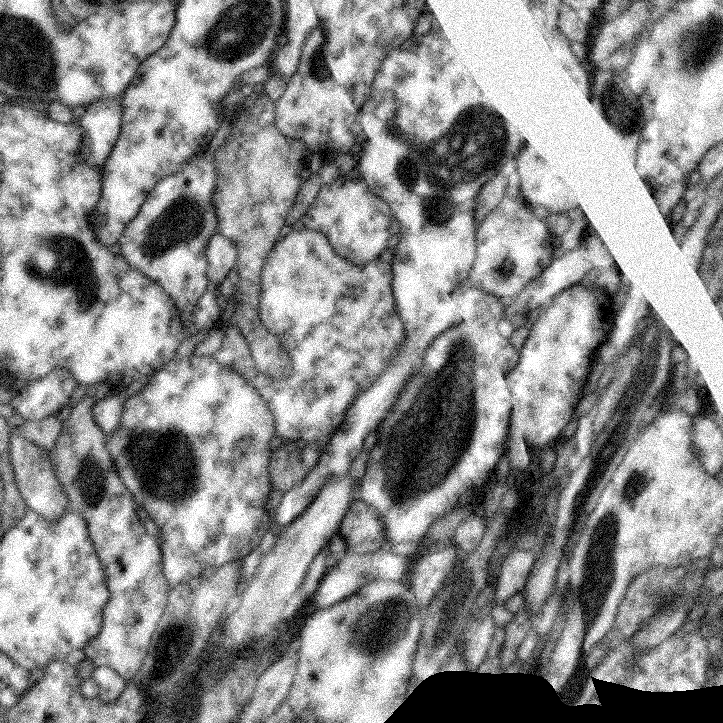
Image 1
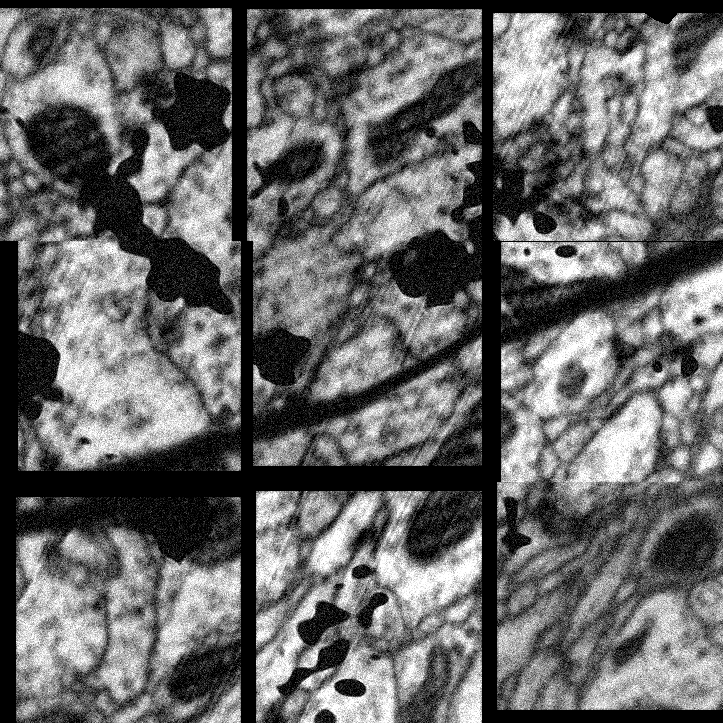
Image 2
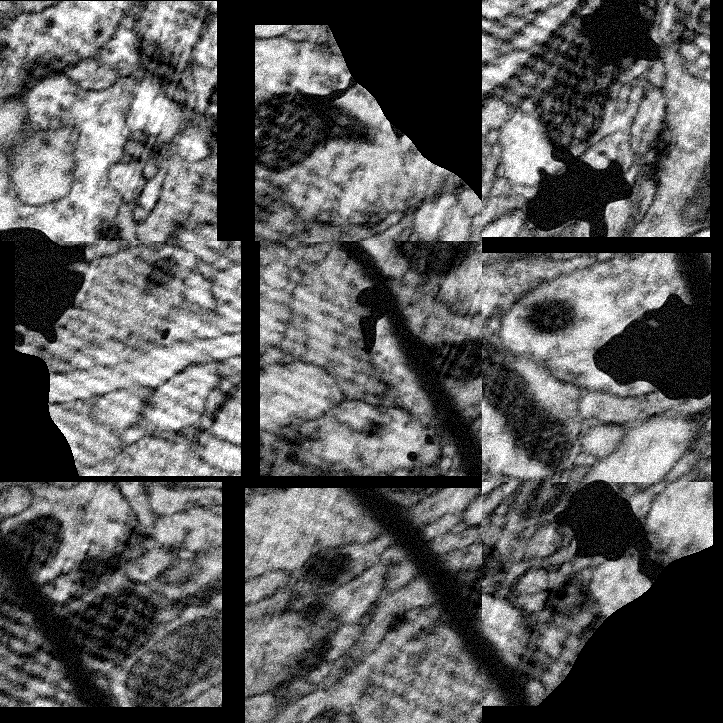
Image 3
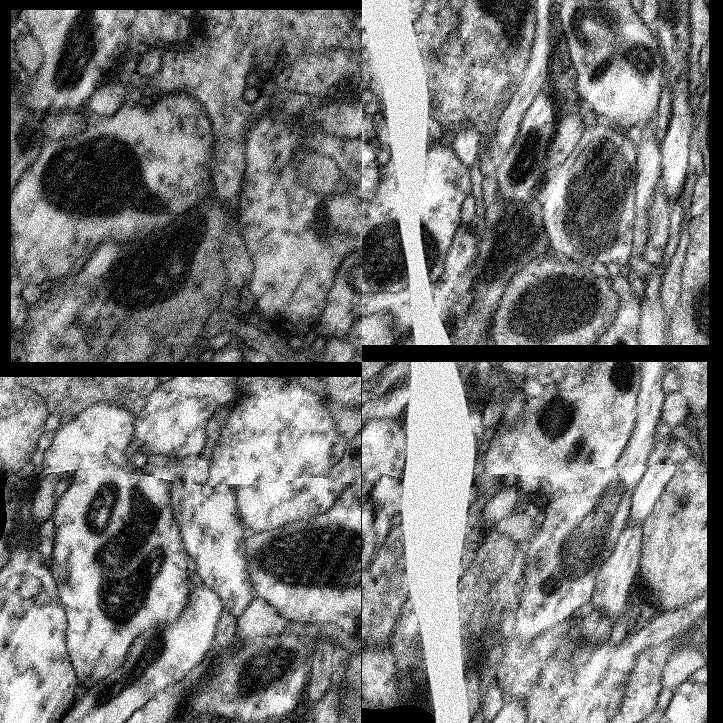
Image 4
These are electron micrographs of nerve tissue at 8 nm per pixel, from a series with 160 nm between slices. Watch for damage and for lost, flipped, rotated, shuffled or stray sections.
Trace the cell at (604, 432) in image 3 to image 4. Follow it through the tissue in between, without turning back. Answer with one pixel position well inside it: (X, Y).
(392, 494)

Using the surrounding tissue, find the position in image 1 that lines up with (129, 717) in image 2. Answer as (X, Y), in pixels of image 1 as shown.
(142, 667)

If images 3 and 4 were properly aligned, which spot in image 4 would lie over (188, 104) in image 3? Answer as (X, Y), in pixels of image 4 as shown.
(335, 28)

